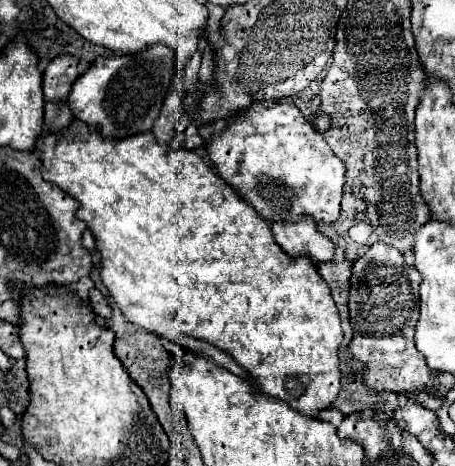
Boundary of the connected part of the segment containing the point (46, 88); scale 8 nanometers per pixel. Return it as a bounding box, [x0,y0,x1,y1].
[43,57,79,103]

